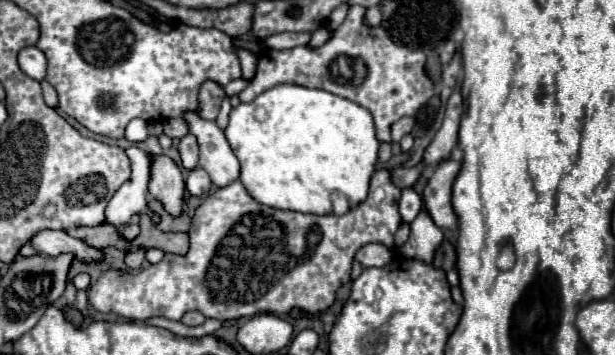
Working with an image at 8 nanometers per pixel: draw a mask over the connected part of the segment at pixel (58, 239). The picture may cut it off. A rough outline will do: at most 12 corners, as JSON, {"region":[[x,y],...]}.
{"region":[[41,230],[29,244],[49,256],[73,252],[77,260],[103,258],[63,230]]}

